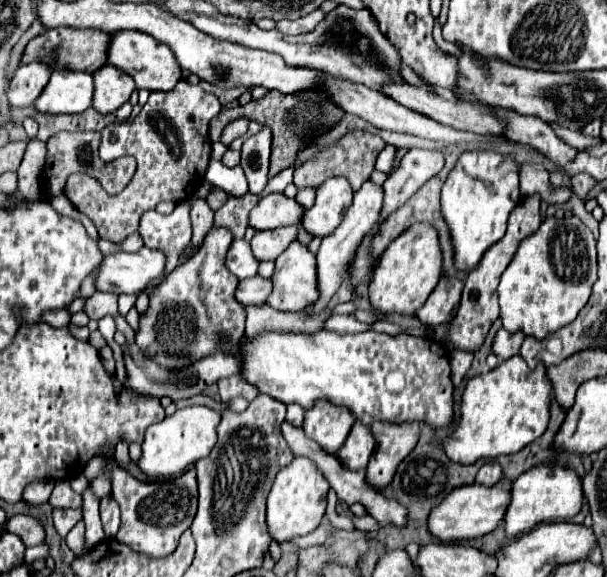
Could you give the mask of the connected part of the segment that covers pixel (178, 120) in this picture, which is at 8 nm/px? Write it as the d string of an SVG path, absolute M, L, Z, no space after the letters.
M186 77L178 81L178 85L172 91L162 91L162 93L150 93L148 103L142 107L136 119L130 123L114 123L108 125L104 131L101 131L101 141L99 147L99 156L104 162L111 162L124 157L124 155L134 155L138 159L138 169L132 181L126 185L126 189L118 195L108 195L102 185L92 179L90 175L70 175L64 187L64 195L70 199L70 203L84 215L88 215L96 226L102 239L107 239L113 243L121 243L127 236L138 229L140 217L154 209L160 201L184 201L192 193L198 191L198 187L204 183L206 167L210 161L212 153L212 143L208 139L208 123L220 113L222 105L220 101L212 95L202 91L198 85L192 85Z

